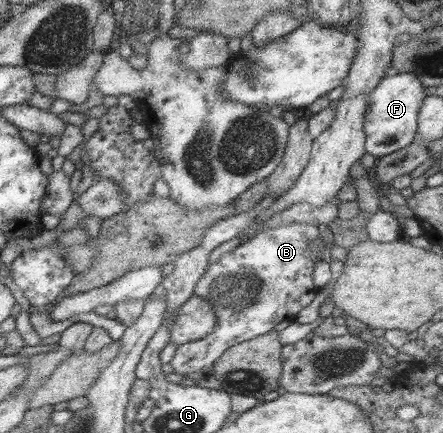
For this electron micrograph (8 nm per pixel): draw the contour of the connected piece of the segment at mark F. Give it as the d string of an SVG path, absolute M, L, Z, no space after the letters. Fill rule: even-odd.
M395 73L386 76L371 91L370 103L365 111L364 130L366 152L375 158L389 155L407 147L415 139L418 130L418 117L421 104L427 97L425 85L413 74Z

